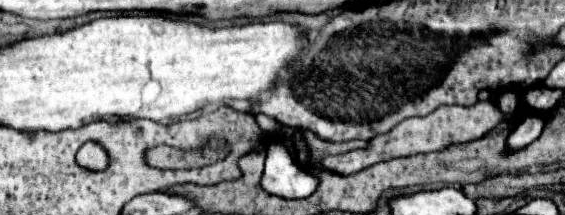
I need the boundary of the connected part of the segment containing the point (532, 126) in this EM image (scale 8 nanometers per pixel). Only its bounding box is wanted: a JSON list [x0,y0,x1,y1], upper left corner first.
[508,116,544,150]

